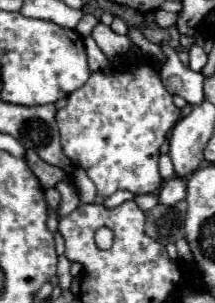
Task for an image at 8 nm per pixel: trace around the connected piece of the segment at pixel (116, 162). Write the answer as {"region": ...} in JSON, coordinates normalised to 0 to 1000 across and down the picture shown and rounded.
{"region":[[[581,201],[544,228],[553,241],[526,248],[479,234],[423,241],[386,287],[321,307],[312,347],[256,380],[293,505],[405,564],[451,617],[451,644],[479,657],[544,624],[674,644],[721,637],[758,611],[740,578],[740,485],[833,393],[805,314],[740,261],[740,221],[702,201]]]}

